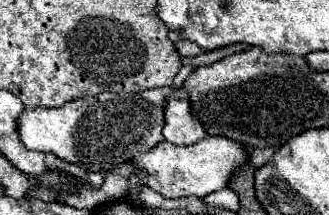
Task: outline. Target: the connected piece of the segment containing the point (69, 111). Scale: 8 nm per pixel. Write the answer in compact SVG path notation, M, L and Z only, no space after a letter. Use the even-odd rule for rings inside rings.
M183 66L175 76L172 86L142 90L136 94L112 94L80 98L62 104L60 108L34 108L22 112L18 120L20 140L28 150L54 152L58 158L82 166L86 172L112 172L116 166L132 160L140 152L152 150L164 140L164 110L166 98L174 89L182 87L184 80L193 72L191 66Z

